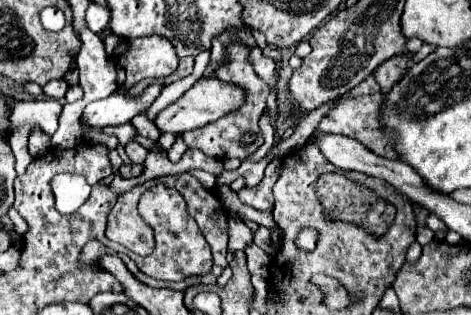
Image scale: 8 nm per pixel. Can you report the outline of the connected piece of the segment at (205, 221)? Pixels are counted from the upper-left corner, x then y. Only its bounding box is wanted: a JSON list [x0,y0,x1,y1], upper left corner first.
[135,173,228,290]

